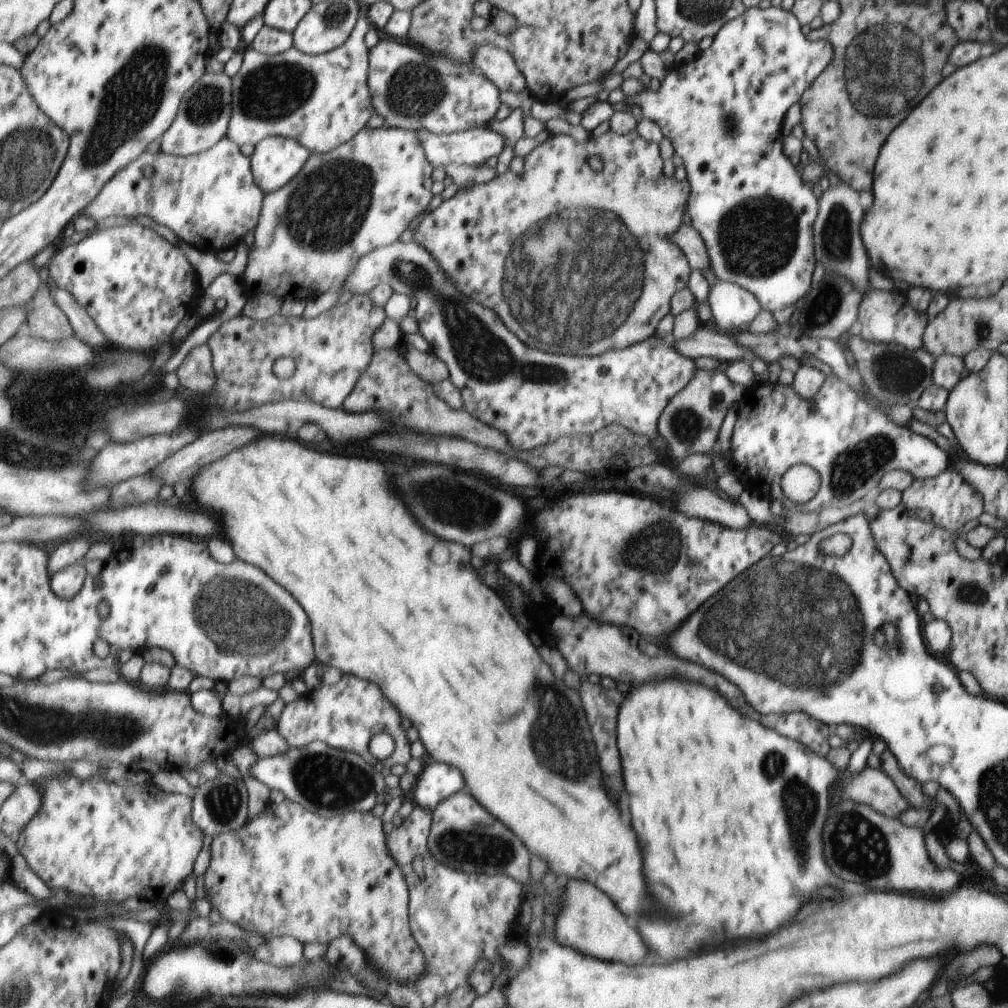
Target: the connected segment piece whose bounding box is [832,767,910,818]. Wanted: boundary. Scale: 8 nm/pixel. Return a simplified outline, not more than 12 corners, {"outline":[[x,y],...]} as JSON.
{"outline":[[882,770],[836,782],[834,801],[874,806],[890,818],[910,808]]}

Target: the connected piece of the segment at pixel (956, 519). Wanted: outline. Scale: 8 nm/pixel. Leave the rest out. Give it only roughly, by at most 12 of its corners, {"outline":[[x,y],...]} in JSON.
{"outline":[[952,466],[915,479],[908,512],[952,532],[984,512],[983,494]]}

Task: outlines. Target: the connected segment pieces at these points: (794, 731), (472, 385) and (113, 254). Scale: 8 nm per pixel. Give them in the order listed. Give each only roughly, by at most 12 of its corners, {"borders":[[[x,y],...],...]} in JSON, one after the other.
{"borders":[[[804,711],[770,715],[772,730],[825,756],[829,725]],[[416,241],[344,284],[416,298],[464,410],[530,450],[618,424],[654,438],[697,373],[652,335],[532,350]],[[132,223],[50,278],[115,348],[150,352],[203,296],[180,246]]]}

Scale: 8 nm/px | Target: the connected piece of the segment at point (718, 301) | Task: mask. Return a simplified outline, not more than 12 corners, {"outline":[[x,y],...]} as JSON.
{"outline":[[718,280],[707,300],[721,333],[748,331],[762,309],[751,292]]}

